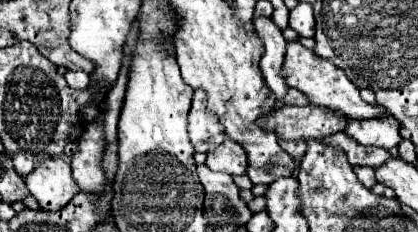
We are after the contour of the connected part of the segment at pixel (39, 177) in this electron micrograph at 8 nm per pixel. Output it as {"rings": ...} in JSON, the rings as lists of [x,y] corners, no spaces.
{"rings":[[[47,158],[33,172],[25,176],[25,184],[31,196],[47,212],[57,212],[69,204],[79,192],[71,176],[71,166],[63,158]]]}

